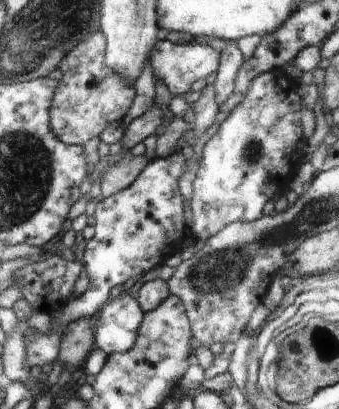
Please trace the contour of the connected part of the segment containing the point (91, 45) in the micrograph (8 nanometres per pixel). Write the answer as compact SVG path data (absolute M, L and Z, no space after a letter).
M99 28L67 52L58 68L63 72L59 78L51 105L50 128L60 142L67 145L83 145L99 137L111 124L123 121L136 96L136 90L126 83L105 63L106 39Z

